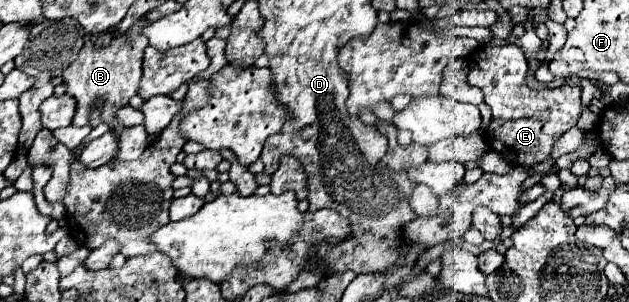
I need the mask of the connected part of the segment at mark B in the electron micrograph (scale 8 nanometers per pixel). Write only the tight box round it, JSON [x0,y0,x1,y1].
[63,17,149,125]

